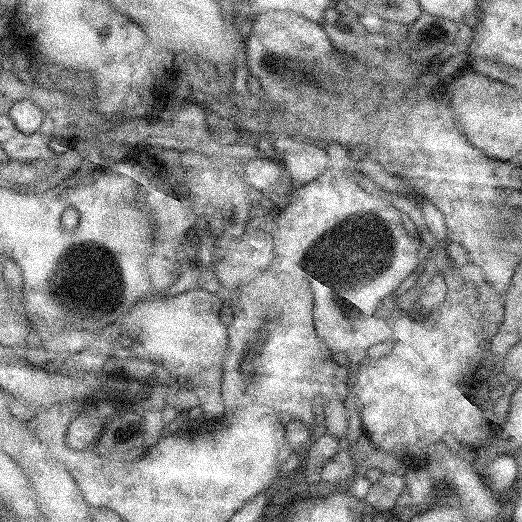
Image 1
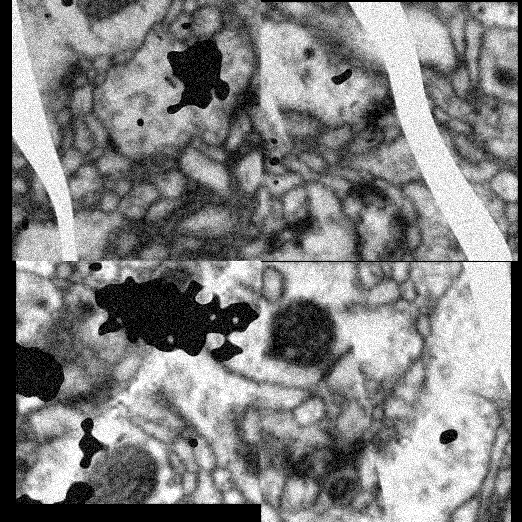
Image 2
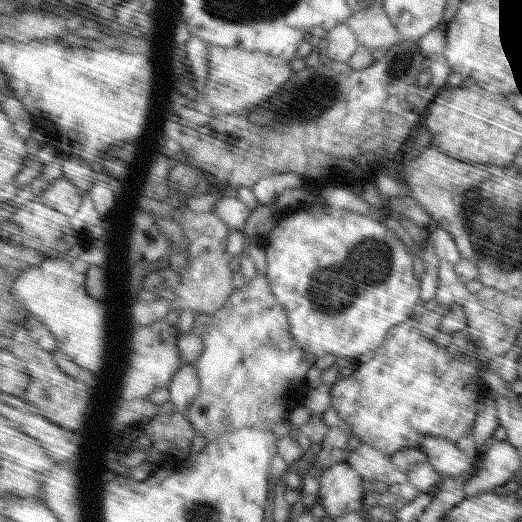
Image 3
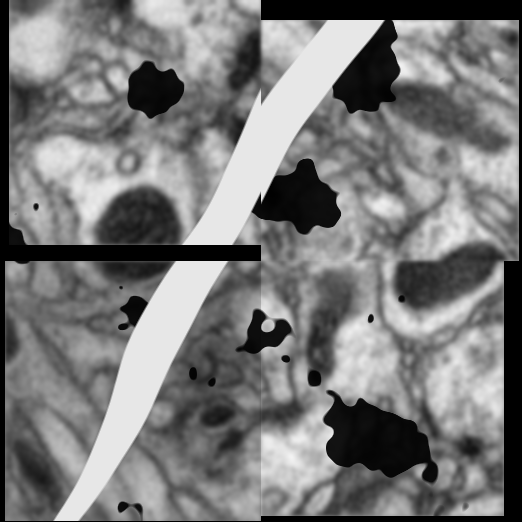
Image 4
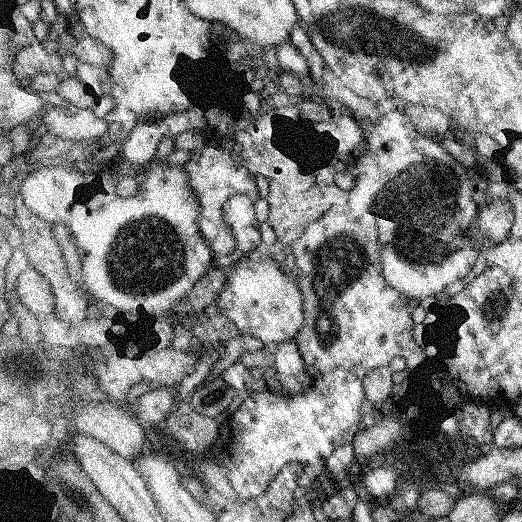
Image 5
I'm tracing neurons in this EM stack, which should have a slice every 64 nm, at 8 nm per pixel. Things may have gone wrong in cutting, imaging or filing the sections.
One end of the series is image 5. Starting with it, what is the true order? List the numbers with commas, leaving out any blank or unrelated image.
5, 4, 1, 2, 3

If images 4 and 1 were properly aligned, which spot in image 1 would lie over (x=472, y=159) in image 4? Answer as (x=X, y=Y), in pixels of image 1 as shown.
(x=351, y=128)

